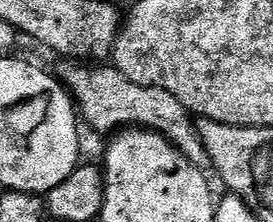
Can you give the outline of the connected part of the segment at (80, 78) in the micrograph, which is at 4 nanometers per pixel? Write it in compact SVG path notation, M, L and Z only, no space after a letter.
M73 62L62 64L65 65L62 66L61 72L59 71L59 79L72 96L80 119L84 123L86 120L95 131L116 134L125 129L152 130L171 141L179 150L179 154L183 154L183 158L191 162L191 166L195 166L203 173L208 173L212 169L211 154L207 154L207 146L203 146L203 138L197 133L194 117L185 109L183 102L175 98L175 94L167 94L167 90L155 86L139 86L139 82L131 82L131 78L123 78L123 74L119 74L112 66L78 66Z

